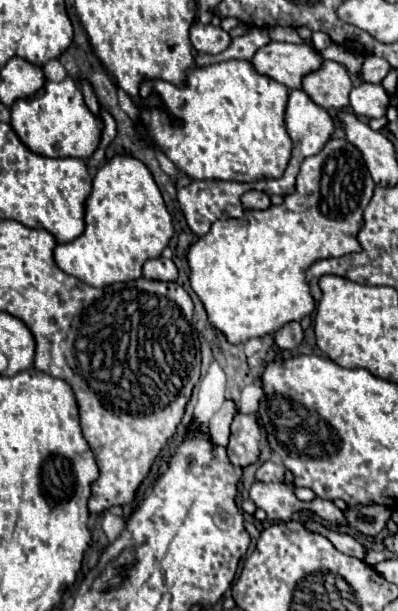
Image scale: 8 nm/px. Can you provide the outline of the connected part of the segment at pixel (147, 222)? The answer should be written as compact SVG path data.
M115 156L113 160L105 162L93 176L93 192L85 206L85 232L67 244L59 244L55 248L55 264L65 272L81 282L107 288L117 282L131 282L141 278L143 262L149 258L159 258L163 248L169 244L173 236L173 220L165 208L163 196L143 162L131 156Z

